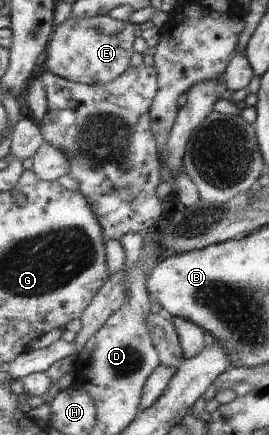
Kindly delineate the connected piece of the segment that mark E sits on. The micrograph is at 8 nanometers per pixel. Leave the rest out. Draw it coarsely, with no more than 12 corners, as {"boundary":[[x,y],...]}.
{"boundary":[[67,18],[44,69],[105,85],[131,68],[136,24]]}

